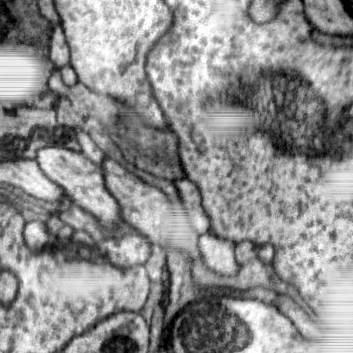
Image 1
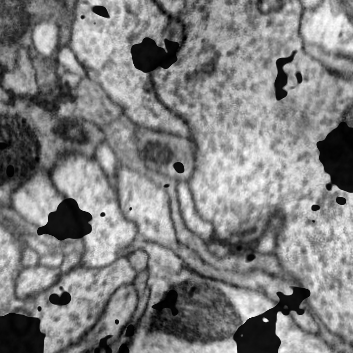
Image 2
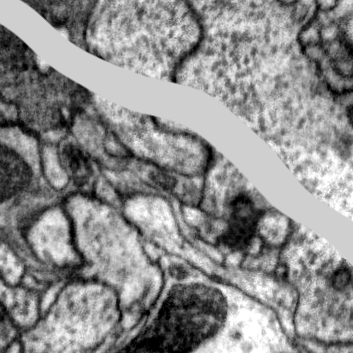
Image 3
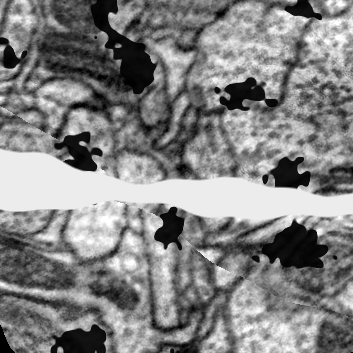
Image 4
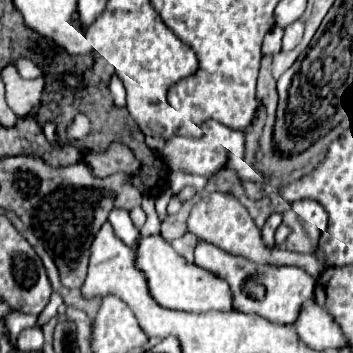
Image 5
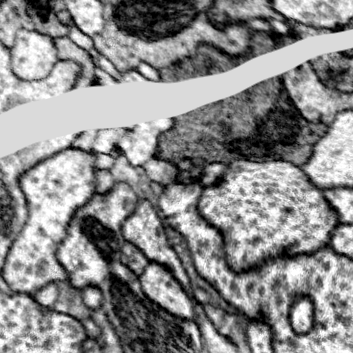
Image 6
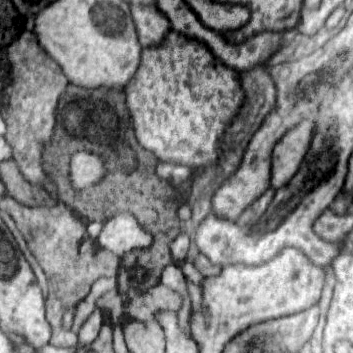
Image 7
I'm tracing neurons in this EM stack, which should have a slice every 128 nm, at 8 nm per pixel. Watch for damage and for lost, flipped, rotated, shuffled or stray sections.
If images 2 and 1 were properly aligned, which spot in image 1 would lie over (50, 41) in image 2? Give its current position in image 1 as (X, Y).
(47, 50)

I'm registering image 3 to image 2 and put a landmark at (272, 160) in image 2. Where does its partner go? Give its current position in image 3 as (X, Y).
(281, 149)

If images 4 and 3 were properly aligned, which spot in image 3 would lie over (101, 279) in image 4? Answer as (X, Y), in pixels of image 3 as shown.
(192, 306)

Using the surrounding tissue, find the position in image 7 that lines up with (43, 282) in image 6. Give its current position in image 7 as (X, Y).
(302, 277)

